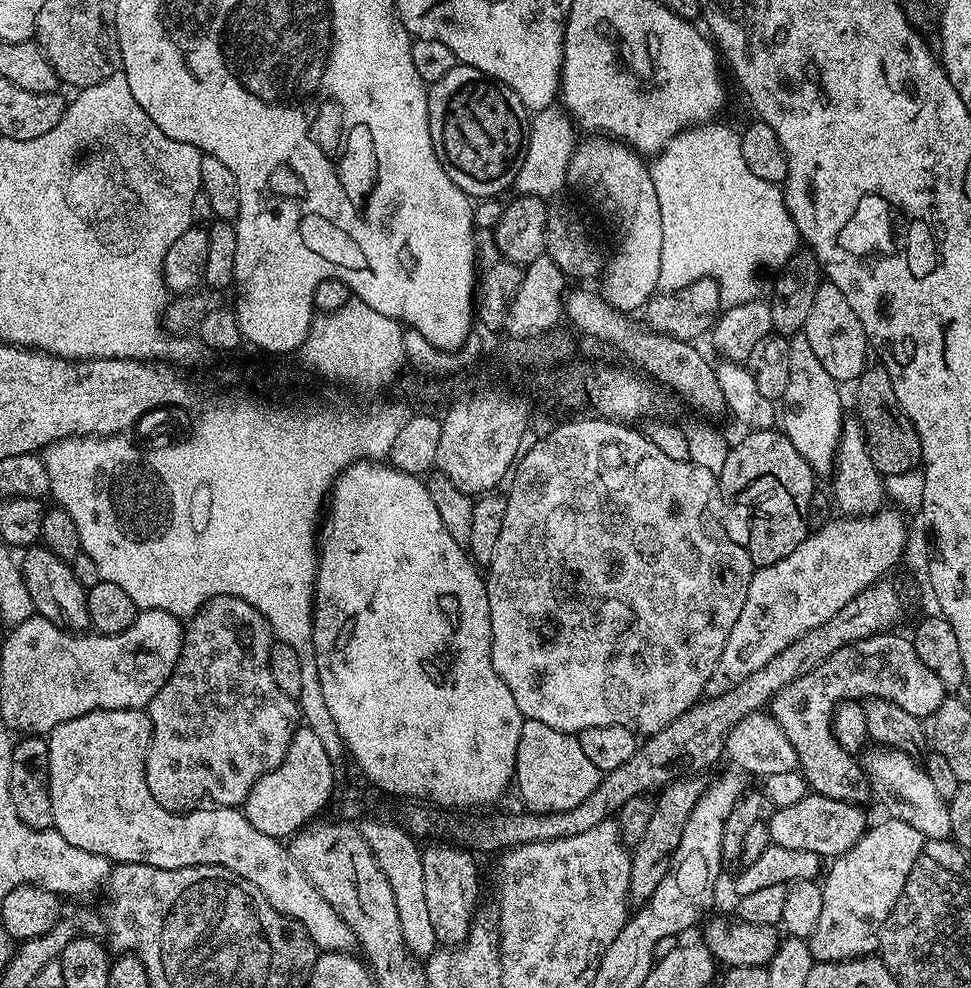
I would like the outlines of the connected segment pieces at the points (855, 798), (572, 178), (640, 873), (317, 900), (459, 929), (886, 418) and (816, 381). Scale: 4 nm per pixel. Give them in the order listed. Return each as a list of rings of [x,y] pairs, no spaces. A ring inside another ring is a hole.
[[[895,631],[880,632],[877,636],[862,638],[858,642],[850,642],[850,646],[842,646],[842,650],[836,650],[810,674],[790,682],[781,692],[772,699],[770,714],[782,726],[782,734],[790,738],[790,746],[798,754],[799,771],[802,773],[809,789],[815,795],[834,798],[838,802],[847,804],[865,803],[864,799],[870,796],[870,785],[864,774],[861,761],[853,753],[846,751],[836,740],[834,731],[834,713],[845,702],[863,702],[865,700],[885,700],[894,702],[894,706],[902,706],[909,714],[921,718],[927,718],[942,706],[946,699],[946,689],[942,681],[923,664],[922,658],[918,658],[918,650],[914,650],[911,639],[907,635],[895,636]]]
[[[599,134],[584,139],[577,143],[570,158],[568,184],[592,199],[616,235],[616,249],[602,268],[604,300],[619,312],[636,314],[657,295],[658,270],[662,270],[662,210],[658,210],[652,169],[645,157],[622,140]]]
[[[699,779],[673,780],[655,797],[654,815],[650,817],[650,823],[646,825],[646,830],[642,833],[642,842],[638,842],[631,849],[628,894],[633,901],[646,902],[654,894],[654,890],[658,890],[662,878],[666,878],[666,870],[670,870],[672,855],[674,850],[678,850],[678,841],[682,839],[682,829],[686,827],[686,821],[690,818],[690,810],[694,810],[698,798],[705,789],[705,785],[699,784],[696,780]]]
[[[99,708],[93,712],[82,714],[78,718],[70,718],[70,722],[62,722],[56,725],[53,732],[47,733],[46,739],[48,741],[48,753],[50,754],[50,786],[48,787],[48,793],[50,794],[50,802],[54,806],[52,828],[58,834],[62,834],[62,838],[66,838],[66,842],[70,842],[70,846],[78,846],[78,850],[90,850],[90,854],[102,854],[109,862],[115,862],[116,864],[145,864],[162,870],[178,870],[179,868],[193,868],[194,866],[222,866],[226,870],[237,872],[239,876],[246,878],[246,882],[254,882],[254,886],[258,886],[258,890],[262,890],[262,894],[266,894],[266,902],[270,902],[270,906],[274,906],[274,910],[278,910],[283,916],[288,916],[291,920],[297,920],[302,925],[308,932],[308,937],[316,944],[317,949],[326,952],[348,952],[356,944],[350,926],[346,926],[346,922],[342,922],[342,918],[333,910],[330,902],[326,902],[326,898],[322,898],[322,894],[318,894],[318,890],[310,882],[310,878],[306,878],[306,874],[298,866],[298,862],[294,862],[294,858],[288,852],[287,847],[277,837],[262,834],[262,830],[254,830],[254,826],[250,826],[250,822],[244,817],[243,811],[236,808],[212,806],[207,810],[193,810],[181,814],[166,810],[157,802],[154,794],[150,794],[150,786],[146,786],[146,758],[148,757],[148,748],[152,744],[152,723],[147,711],[138,708],[119,708],[118,710]]]
[[[444,843],[448,844],[432,844],[420,853],[426,907],[430,913],[430,922],[434,925],[437,945],[459,946],[467,940],[477,919],[476,894],[480,890],[480,880],[476,877],[473,853],[455,843]]]
[[[883,366],[872,367],[865,367],[860,379],[854,384],[857,412],[855,415],[864,428],[864,437],[868,443],[870,458],[880,475],[885,478],[919,469],[922,464],[920,439],[910,418],[906,418],[902,406],[898,406],[892,376]]]
[[[803,333],[789,339],[789,385],[780,401],[780,426],[794,448],[815,475],[829,475],[835,469],[836,452],[846,419],[838,382],[828,374]]]

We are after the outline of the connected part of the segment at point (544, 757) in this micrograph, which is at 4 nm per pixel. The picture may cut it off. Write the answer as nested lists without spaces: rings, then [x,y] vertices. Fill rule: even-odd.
[[[525,720],[522,738],[516,751],[514,788],[520,791],[520,800],[530,812],[561,812],[586,802],[599,786],[602,773],[582,750],[579,739],[571,732],[554,730],[546,722]]]

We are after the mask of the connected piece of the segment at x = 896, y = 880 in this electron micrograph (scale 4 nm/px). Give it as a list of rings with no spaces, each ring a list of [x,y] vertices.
[[[891,819],[873,828],[871,825],[850,850],[835,857],[829,868],[827,865],[822,880],[822,914],[818,914],[818,926],[814,926],[812,935],[807,937],[813,961],[825,964],[857,960],[879,949],[880,925],[886,922],[890,910],[894,910],[902,886],[906,886],[906,878],[910,878],[910,870],[914,870],[926,841],[926,837],[905,820]]]

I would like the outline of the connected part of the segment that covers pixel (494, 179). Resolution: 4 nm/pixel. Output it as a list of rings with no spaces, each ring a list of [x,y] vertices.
[[[457,63],[448,74],[443,75],[441,79],[434,82],[428,88],[428,121],[430,122],[430,134],[432,135],[432,145],[438,154],[438,158],[442,162],[442,166],[446,170],[446,174],[450,174],[450,178],[454,182],[454,186],[458,186],[466,193],[466,195],[473,198],[496,198],[504,192],[507,188],[511,189],[516,182],[516,175],[524,161],[524,152],[528,148],[528,126],[530,123],[530,113],[524,107],[522,98],[518,98],[518,94],[514,94],[514,90],[510,90],[510,86],[500,84],[492,79],[482,70],[478,70],[469,64]]]

